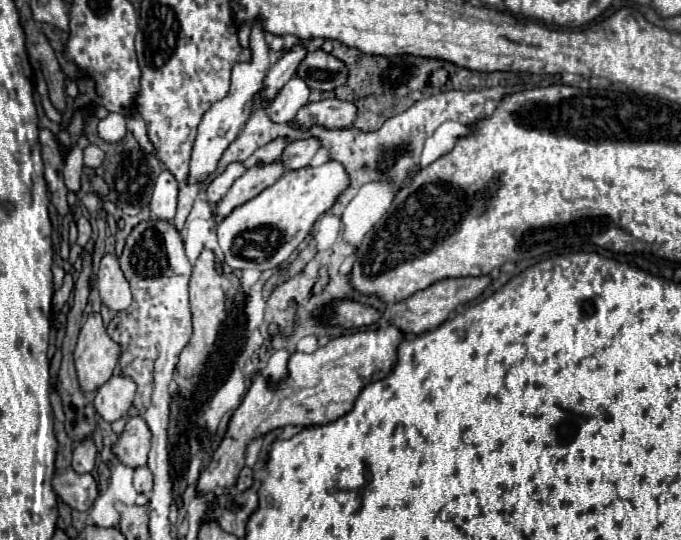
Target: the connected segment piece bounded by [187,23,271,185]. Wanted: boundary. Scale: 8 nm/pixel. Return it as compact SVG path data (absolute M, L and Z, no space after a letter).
M255 23L253 31L251 31L251 49L253 49L253 59L251 63L239 63L233 67L231 73L231 89L227 93L225 99L217 101L205 115L203 121L199 123L199 131L197 131L197 139L193 143L193 153L191 153L191 171L187 177L187 183L203 183L205 179L209 179L217 167L219 161L225 153L225 149L235 141L239 127L243 125L243 121L253 113L257 97L259 97L259 89L261 83L265 79L265 73L269 69L269 47L265 43L265 33L261 31L261 25Z

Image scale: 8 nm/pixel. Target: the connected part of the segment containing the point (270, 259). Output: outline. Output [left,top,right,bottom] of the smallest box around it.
[217,161,349,271]

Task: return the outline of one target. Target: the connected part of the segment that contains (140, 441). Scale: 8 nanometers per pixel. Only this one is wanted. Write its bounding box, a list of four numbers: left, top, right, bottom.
[119,415,151,467]

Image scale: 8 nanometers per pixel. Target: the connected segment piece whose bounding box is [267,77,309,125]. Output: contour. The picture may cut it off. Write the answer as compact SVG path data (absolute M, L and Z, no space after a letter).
M293 77L275 97L275 101L267 107L267 115L273 123L289 123L295 113L309 103L309 87L303 79Z

